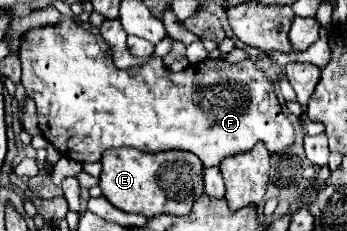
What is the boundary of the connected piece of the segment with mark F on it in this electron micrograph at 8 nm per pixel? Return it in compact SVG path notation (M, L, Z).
M69 16L59 18L57 24L49 24L49 26L37 26L37 28L29 28L23 36L21 36L21 68L23 68L23 76L21 82L25 86L25 92L29 98L33 98L37 102L37 110L39 110L39 128L43 132L43 136L67 158L75 160L75 162L99 162L101 154L107 148L119 148L119 146L131 146L137 148L141 152L161 152L161 150L189 150L193 154L199 156L199 160L203 162L203 166L217 166L221 162L221 158L231 156L231 154L239 154L245 152L249 148L253 148L259 140L263 140L267 144L267 148L271 152L281 152L283 148L287 148L289 144L293 144L293 126L287 120L287 116L281 112L279 100L273 92L271 82L265 78L265 72L259 70L251 60L243 60L239 64L229 64L227 60L203 60L199 64L191 64L181 72L169 72L163 64L161 58L151 58L149 62L141 64L141 66L133 66L129 70L119 70L113 64L111 58L111 46L103 40L101 34L91 34L89 30L77 26Z

